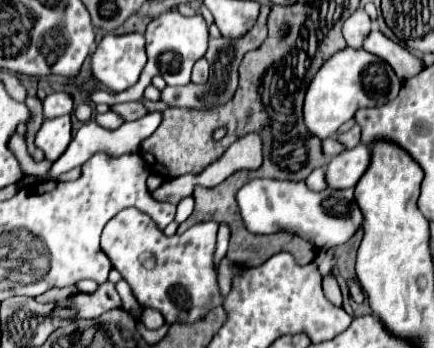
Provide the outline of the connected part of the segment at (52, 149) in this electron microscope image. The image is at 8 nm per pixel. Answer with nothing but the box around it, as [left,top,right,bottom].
[34,116,72,160]

